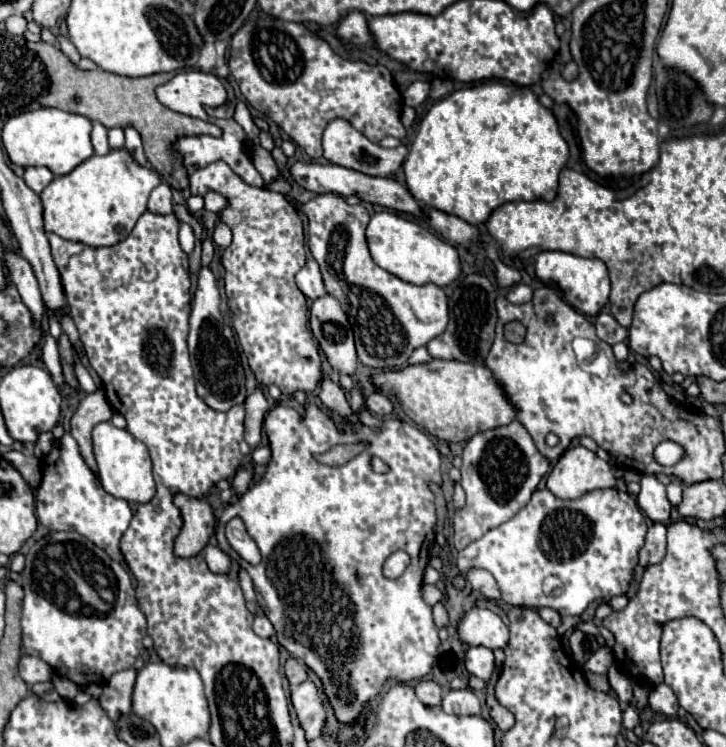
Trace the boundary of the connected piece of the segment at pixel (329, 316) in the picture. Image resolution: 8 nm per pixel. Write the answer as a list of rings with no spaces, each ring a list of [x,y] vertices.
[[[331,295],[315,299],[309,309],[309,325],[331,367],[339,373],[353,375],[359,359],[355,353],[353,333],[341,303]]]

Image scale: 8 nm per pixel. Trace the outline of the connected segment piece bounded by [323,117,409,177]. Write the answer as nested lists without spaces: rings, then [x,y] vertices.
[[[341,117],[329,121],[329,125],[325,127],[323,151],[325,151],[323,157],[329,163],[335,163],[335,165],[341,165],[341,167],[347,167],[347,169],[371,175],[371,177],[393,177],[401,169],[401,165],[409,153],[405,145],[399,145],[395,149],[385,149],[377,143],[371,143],[361,131],[357,131],[347,119],[341,119]]]

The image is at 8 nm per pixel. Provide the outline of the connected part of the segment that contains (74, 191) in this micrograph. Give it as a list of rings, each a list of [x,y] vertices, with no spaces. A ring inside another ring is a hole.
[[[109,149],[107,155],[93,155],[81,165],[77,165],[71,173],[55,177],[39,195],[43,201],[43,219],[45,219],[45,231],[55,233],[69,241],[81,241],[91,247],[109,247],[119,241],[123,241],[131,229],[135,227],[137,219],[147,211],[147,199],[149,193],[161,183],[161,177],[155,169],[143,167],[135,161],[133,153],[123,149]]]

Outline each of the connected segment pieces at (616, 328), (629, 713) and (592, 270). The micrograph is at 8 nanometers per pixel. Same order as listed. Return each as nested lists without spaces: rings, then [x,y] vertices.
[[[603,311],[603,313],[597,315],[595,327],[597,327],[597,337],[599,337],[601,341],[609,343],[609,345],[621,343],[621,341],[625,341],[625,337],[627,337],[627,329],[621,327],[615,317],[613,317],[611,313],[607,313],[607,311]]]
[[[629,705],[622,713],[622,725],[626,730],[633,730],[640,724],[639,712]]]
[[[541,251],[535,259],[535,273],[545,283],[553,281],[561,289],[563,299],[583,315],[595,317],[609,299],[609,273],[605,263],[599,259],[583,259],[565,251]]]

